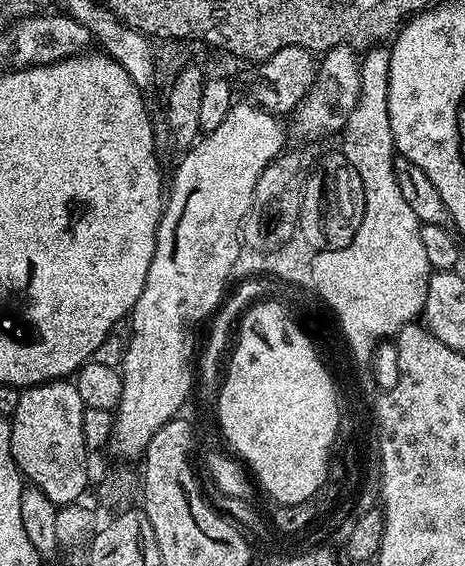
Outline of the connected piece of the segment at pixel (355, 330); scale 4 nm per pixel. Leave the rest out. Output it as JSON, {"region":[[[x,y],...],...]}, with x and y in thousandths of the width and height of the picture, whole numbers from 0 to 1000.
{"region":[[[800,81],[774,106],[776,161],[770,186],[751,200],[731,230],[729,269],[776,309],[785,330],[785,380],[759,429],[738,445],[703,447],[675,465],[677,498],[735,562],[740,599],[774,627],[804,624],[817,604],[847,597],[869,574],[908,555],[918,495],[931,481],[905,431],[905,392],[888,380],[854,323],[843,226],[834,210],[837,108],[834,81]]]}

